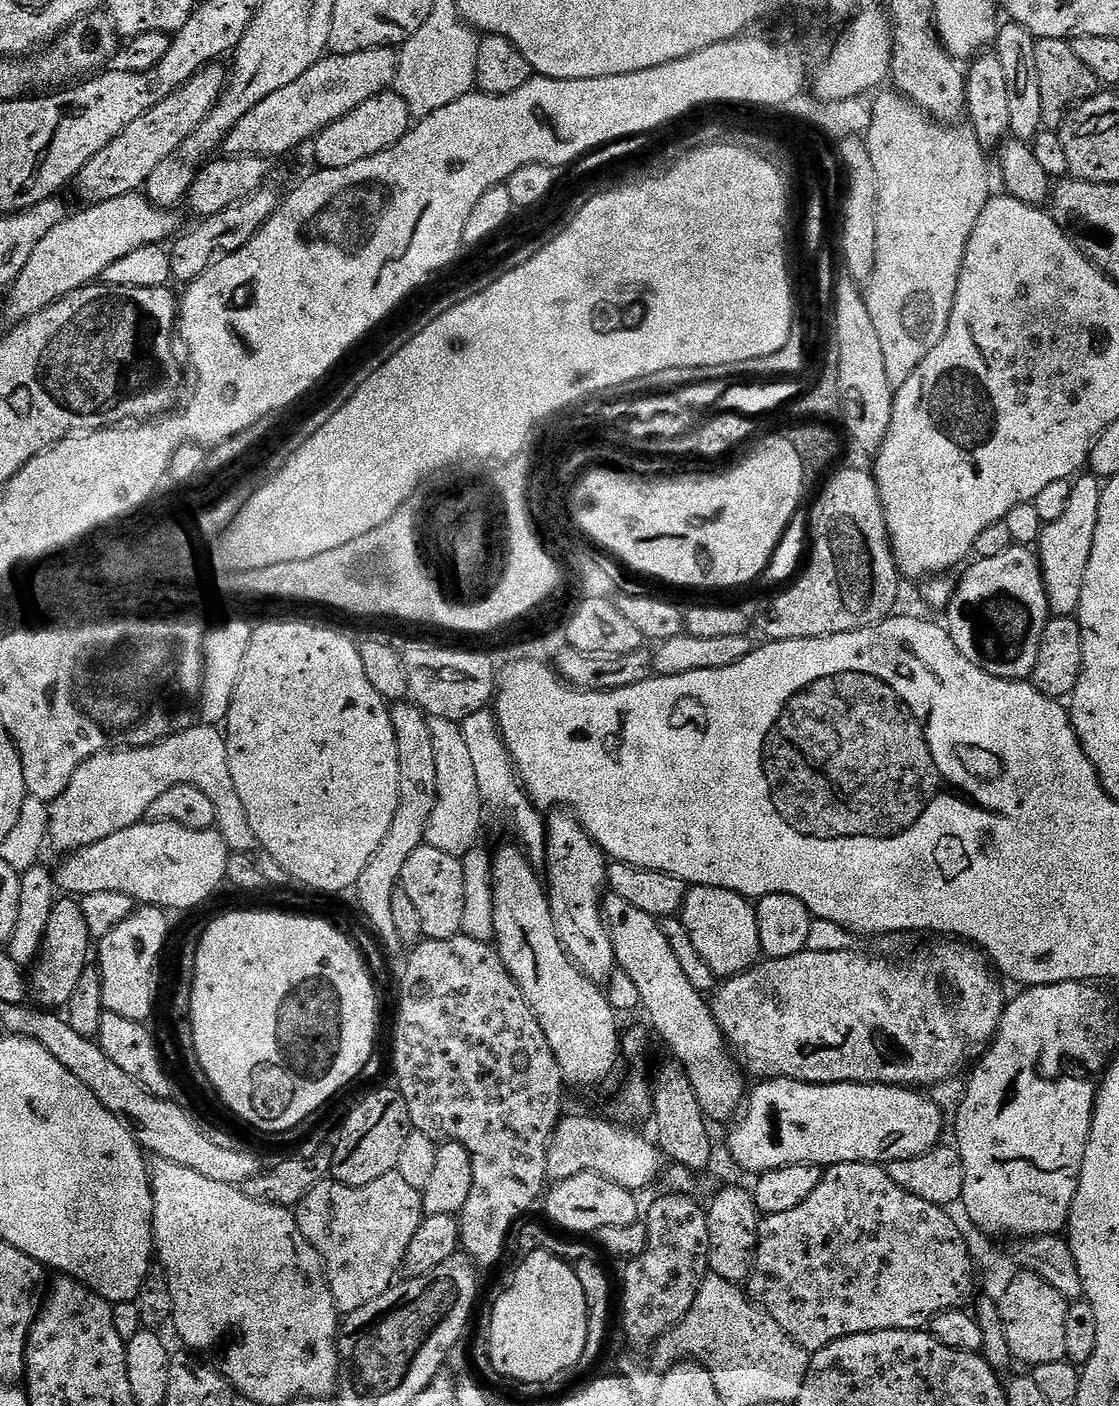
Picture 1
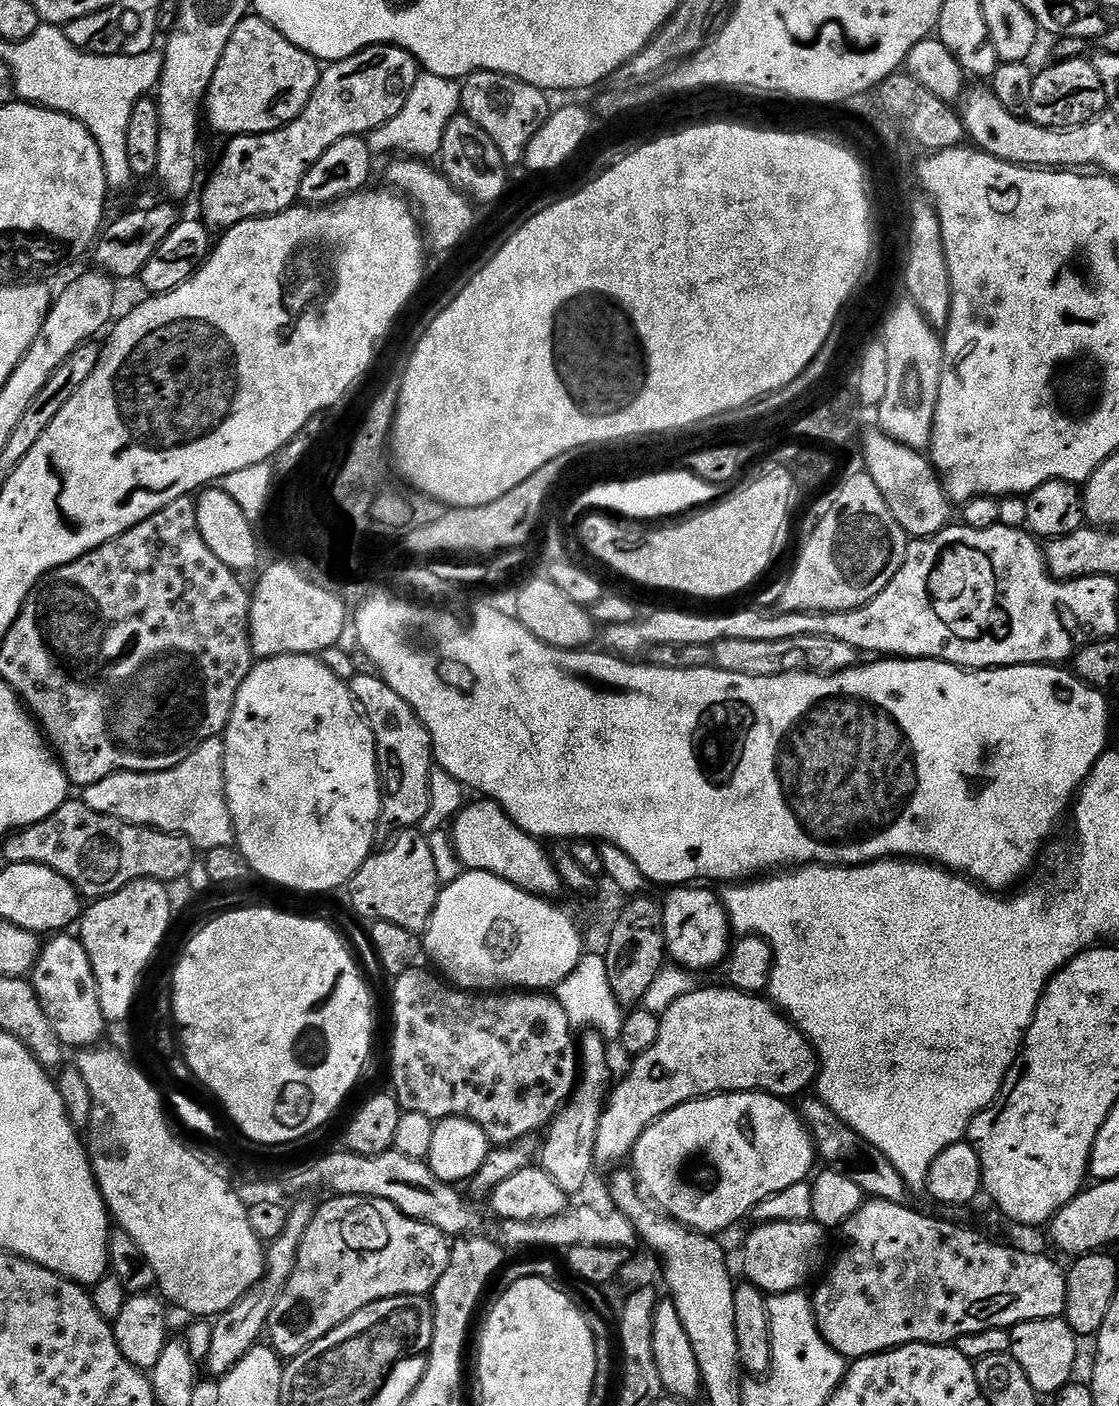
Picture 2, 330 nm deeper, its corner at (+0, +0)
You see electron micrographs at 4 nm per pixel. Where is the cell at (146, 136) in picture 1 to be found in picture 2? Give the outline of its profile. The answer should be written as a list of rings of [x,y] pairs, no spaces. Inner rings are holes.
[[[249,14],[244,17],[242,22],[238,22],[234,34],[230,34],[230,42],[226,42],[226,50],[222,54],[218,70],[214,70],[214,78],[210,82],[206,97],[206,124],[208,122],[214,131],[221,132],[224,138],[231,138],[233,136],[261,136],[263,132],[273,132],[279,128],[284,128],[291,120],[298,118],[302,114],[302,110],[306,110],[306,106],[310,102],[310,98],[320,81],[321,71],[321,61],[317,60],[315,56],[311,56],[306,50],[294,46],[294,42],[290,42],[278,30],[274,30],[274,26],[270,26],[262,17]]]

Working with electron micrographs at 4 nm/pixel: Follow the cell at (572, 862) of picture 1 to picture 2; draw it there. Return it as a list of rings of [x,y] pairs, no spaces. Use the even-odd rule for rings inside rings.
[[[595,1030],[585,1031],[581,1036],[584,1037],[578,1040],[578,1083],[570,1099],[547,1125],[548,1137],[542,1140],[538,1152],[539,1163],[548,1171],[550,1178],[554,1178],[554,1182],[570,1194],[575,1194],[587,1182],[594,1169],[594,1142],[610,1088],[608,1079],[612,1076],[612,1068],[608,1065],[609,1041]]]

